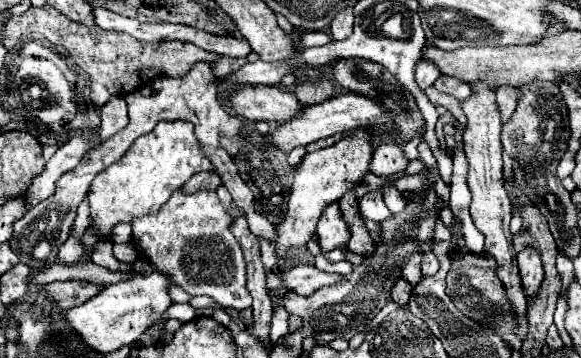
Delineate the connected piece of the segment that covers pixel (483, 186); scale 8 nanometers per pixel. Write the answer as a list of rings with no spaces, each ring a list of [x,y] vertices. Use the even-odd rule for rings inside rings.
[[[470,83],[472,95],[462,101],[462,111],[466,115],[466,127],[464,127],[464,153],[468,159],[468,187],[472,191],[472,205],[470,213],[474,219],[476,229],[486,237],[484,251],[494,255],[496,259],[496,275],[504,283],[508,291],[508,299],[512,303],[512,309],[516,311],[520,319],[520,329],[516,329],[516,335],[524,341],[528,327],[526,327],[526,297],[522,293],[522,281],[518,277],[518,263],[516,263],[516,251],[512,249],[512,233],[508,229],[510,217],[512,217],[512,203],[508,199],[508,193],[504,189],[504,177],[502,177],[502,143],[500,143],[500,107],[496,103],[496,93],[490,83]]]

